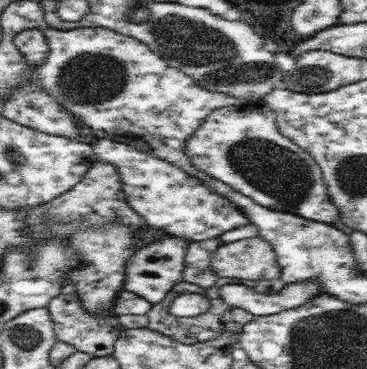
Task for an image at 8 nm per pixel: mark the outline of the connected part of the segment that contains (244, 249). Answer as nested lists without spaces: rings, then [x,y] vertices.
[[[258,235],[220,244],[211,257],[210,267],[219,278],[272,281],[281,277],[274,248]]]

